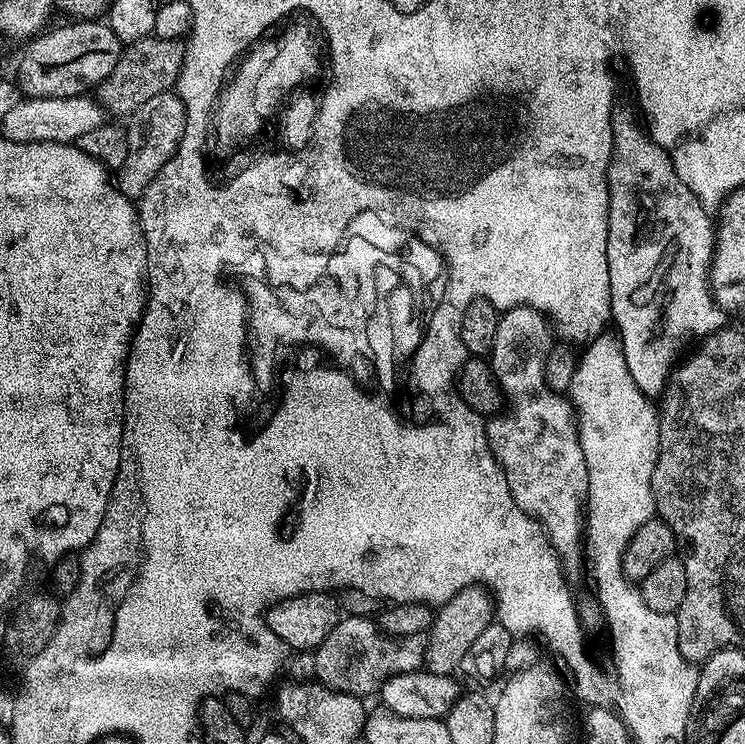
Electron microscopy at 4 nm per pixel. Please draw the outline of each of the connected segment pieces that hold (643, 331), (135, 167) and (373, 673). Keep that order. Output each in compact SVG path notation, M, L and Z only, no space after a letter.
M620 106L612 109L612 161L608 163L608 241L606 242L606 262L610 270L610 302L612 303L612 319L611 323L616 324L615 331L620 337L624 353L626 354L626 364L630 366L631 377L634 378L636 385L639 386L640 392L649 398L656 398L664 391L665 384L668 383L668 377L671 376L674 365L677 363L680 351L693 342L699 341L701 338L716 332L720 328L725 327L726 314L716 301L712 299L712 289L710 287L710 273L712 270L712 254L716 251L716 229L714 220L710 217L709 209L702 206L702 202L698 202L698 198L690 190L690 186L686 186L686 182L682 182L682 178L678 178L678 170L674 166L671 156L659 144L658 141L652 139L652 133L642 123L641 117L632 108L620 108Z
M169 90L162 94L154 94L150 102L143 104L131 117L127 125L128 149L126 162L118 170L118 187L123 196L139 198L144 195L146 186L160 173L162 166L172 159L176 149L180 147L180 139L184 136L186 114L184 106L175 91Z
M344 616L314 649L316 680L336 692L368 698L371 692L372 695L379 693L382 685L390 678L398 674L421 671L424 668L427 645L427 639L423 635L389 636L382 634L375 619L366 616Z

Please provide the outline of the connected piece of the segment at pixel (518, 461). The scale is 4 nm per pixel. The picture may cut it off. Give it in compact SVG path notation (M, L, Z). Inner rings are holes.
M545 386L516 388L512 396L510 392L507 411L493 415L486 427L488 448L504 472L514 502L538 521L565 565L578 563L586 540L588 471L571 403Z

